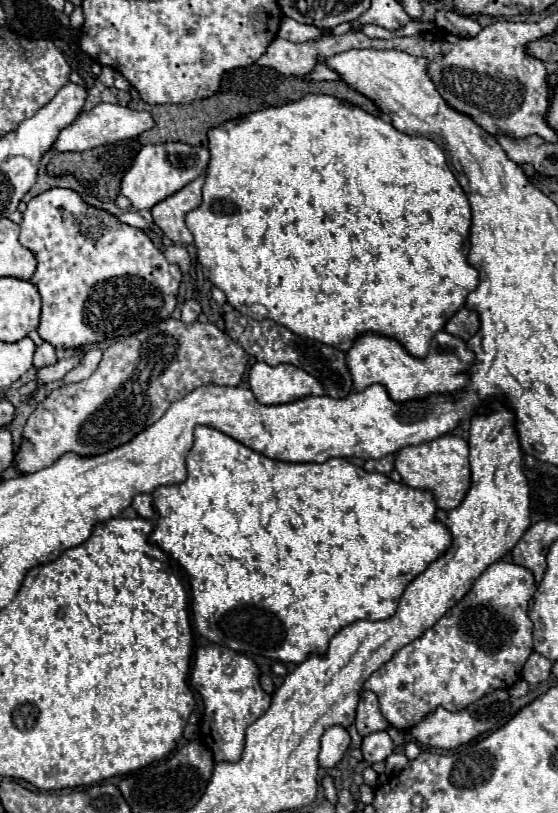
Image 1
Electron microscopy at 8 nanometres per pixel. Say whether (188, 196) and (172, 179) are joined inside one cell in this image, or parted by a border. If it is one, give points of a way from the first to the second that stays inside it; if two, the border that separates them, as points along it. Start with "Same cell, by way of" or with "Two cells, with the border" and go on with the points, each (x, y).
Two cells, with the border (151, 210), (158, 202), (169, 198), (178, 190), (190, 184), (192, 180), (196, 180), (198, 176), (205, 175)

